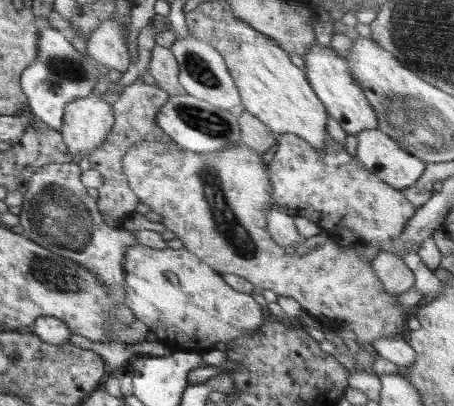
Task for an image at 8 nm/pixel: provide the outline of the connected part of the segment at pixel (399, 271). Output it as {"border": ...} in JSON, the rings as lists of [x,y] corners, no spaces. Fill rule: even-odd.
{"border":[[[382,250],[370,263],[383,289],[390,294],[401,295],[415,283],[415,274],[403,263],[400,256]]]}

